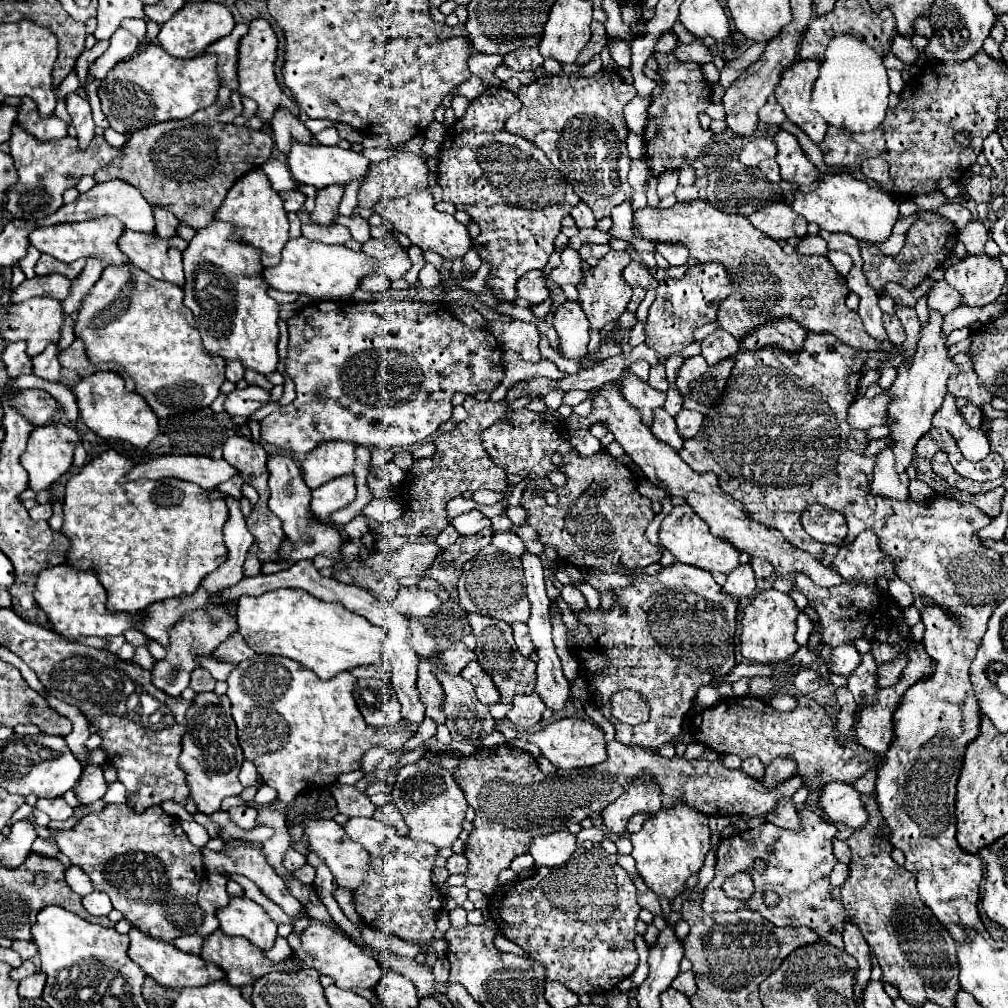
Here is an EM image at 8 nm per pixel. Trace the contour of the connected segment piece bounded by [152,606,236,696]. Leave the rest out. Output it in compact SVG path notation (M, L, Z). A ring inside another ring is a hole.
M208 606L206 610L194 610L194 614L186 614L180 620L180 624L176 624L170 630L170 644L172 646L168 648L166 660L158 660L154 664L152 684L170 696L180 696L180 692L184 688L188 688L190 672L198 666L194 660L194 652L192 652L196 642L200 648L200 656L210 656L208 652L214 646L218 646L218 642L222 638L226 638L226 634L230 634L230 630L236 630L236 618L226 618L226 614L222 614L222 606Z

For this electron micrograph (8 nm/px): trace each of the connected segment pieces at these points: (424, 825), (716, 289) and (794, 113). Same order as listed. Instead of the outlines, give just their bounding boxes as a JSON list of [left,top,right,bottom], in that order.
[[392,758,466,848],[646,262,730,358],[776,60,826,144]]

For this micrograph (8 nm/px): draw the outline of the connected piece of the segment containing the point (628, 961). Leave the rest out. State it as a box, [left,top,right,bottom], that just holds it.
[488,846,640,996]

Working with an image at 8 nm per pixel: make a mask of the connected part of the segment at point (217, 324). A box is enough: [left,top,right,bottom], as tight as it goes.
[184,218,280,374]

